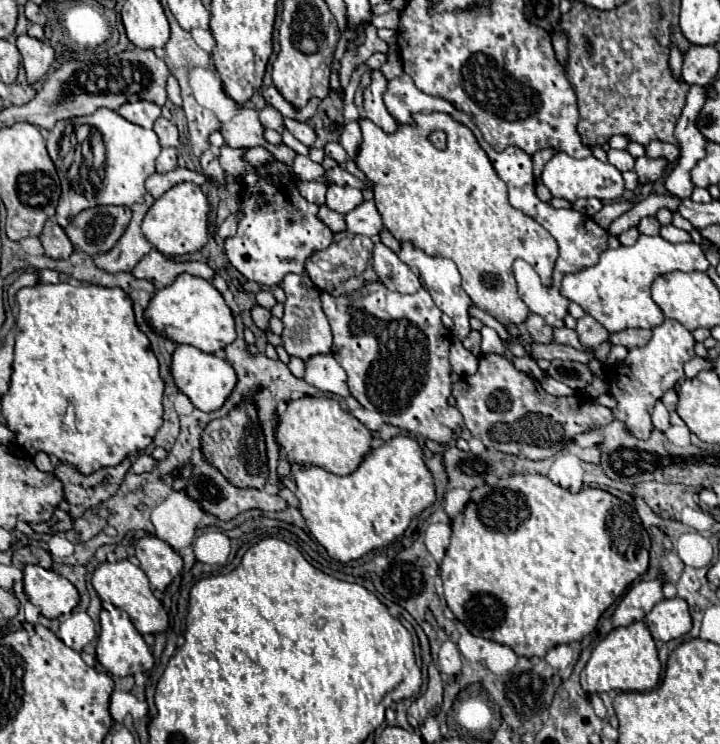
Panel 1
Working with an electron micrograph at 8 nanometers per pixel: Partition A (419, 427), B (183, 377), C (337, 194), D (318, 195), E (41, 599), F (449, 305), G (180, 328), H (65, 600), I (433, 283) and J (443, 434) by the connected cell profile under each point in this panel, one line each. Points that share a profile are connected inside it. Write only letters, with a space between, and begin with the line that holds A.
A J
B
C
D
E H
F I
G

